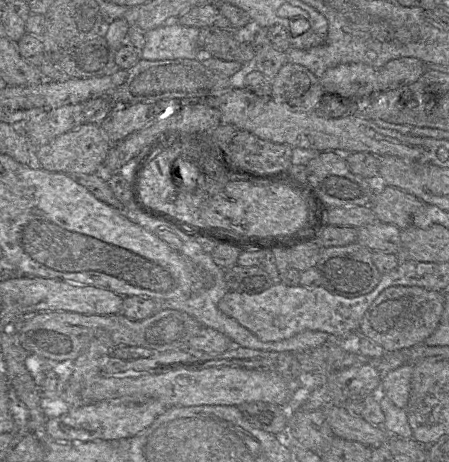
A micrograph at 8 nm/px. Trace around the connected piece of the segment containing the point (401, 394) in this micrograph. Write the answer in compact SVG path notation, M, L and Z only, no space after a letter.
M402 365L388 372L375 391L376 396L388 398L396 407L406 409L412 382L414 365Z

